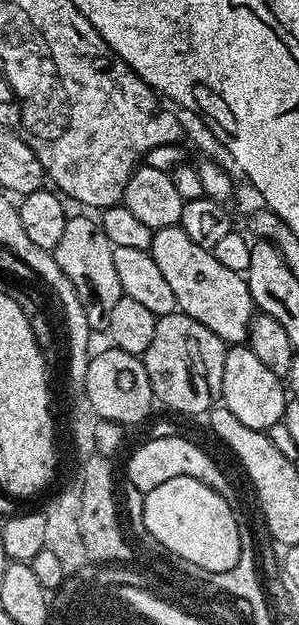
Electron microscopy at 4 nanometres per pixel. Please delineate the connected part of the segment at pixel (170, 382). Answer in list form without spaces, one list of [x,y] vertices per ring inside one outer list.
[[[177,309],[171,315],[159,316],[150,349],[146,349],[142,356],[153,396],[159,402],[161,399],[172,411],[207,416],[220,399],[225,350],[223,339],[206,329],[202,321],[194,321],[194,317],[185,315],[183,311]]]

